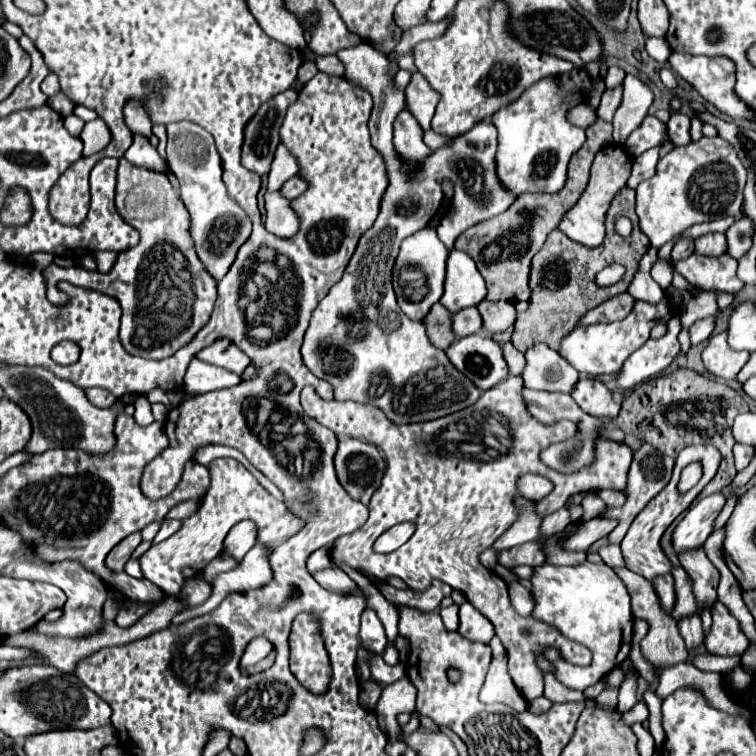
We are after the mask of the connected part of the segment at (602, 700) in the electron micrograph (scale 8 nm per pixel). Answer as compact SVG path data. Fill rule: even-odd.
M615 688L605 689L594 701L604 709L616 708L618 704L618 690Z

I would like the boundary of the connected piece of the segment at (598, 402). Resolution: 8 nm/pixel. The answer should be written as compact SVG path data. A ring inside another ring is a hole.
M583 377L577 381L575 389L571 391L571 397L577 401L581 409L595 417L617 417L619 403L613 401L611 391L597 379Z

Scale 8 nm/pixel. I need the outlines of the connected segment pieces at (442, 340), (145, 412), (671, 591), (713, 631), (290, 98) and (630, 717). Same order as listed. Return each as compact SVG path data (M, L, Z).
M435 303L435 307L429 311L429 315L423 323L427 325L429 339L439 349L447 349L455 341L455 333L451 327L451 313L441 303Z
M139 397L135 403L135 421L139 425L151 425L153 423L153 413L151 413L151 403L145 397Z
M667 573L663 577L655 577L653 585L655 585L655 591L657 591L661 603L663 603L663 609L671 611L675 607L675 587L673 587L671 573Z
M715 601L711 613L713 613L713 625L705 633L703 645L725 645L723 649L727 651L727 655L745 653L749 647L749 639L741 631L741 625L731 615L731 611L721 601Z
M287 89L277 93L261 109L245 127L245 143L241 151L241 165L259 175L267 175L271 169L271 161L275 149L279 145L279 127L287 113L287 107L297 99L297 91Z
M639 701L631 711L623 713L623 719L627 719L627 725L633 725L635 721L643 723L647 717L649 717L649 711L647 711L647 705L643 701Z

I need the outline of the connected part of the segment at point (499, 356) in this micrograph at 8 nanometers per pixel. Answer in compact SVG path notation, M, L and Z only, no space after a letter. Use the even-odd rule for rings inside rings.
M469 335L457 339L447 349L447 357L481 391L495 387L509 375L501 345L485 335Z

